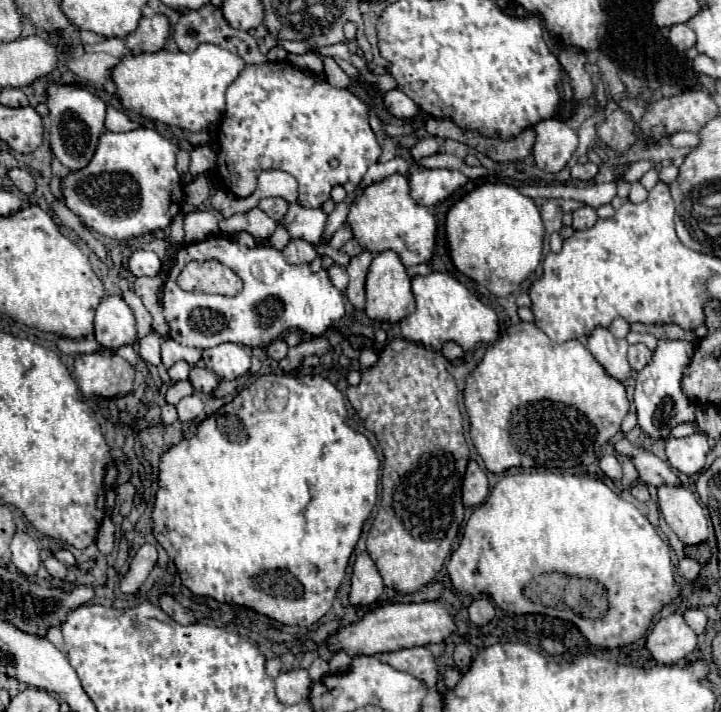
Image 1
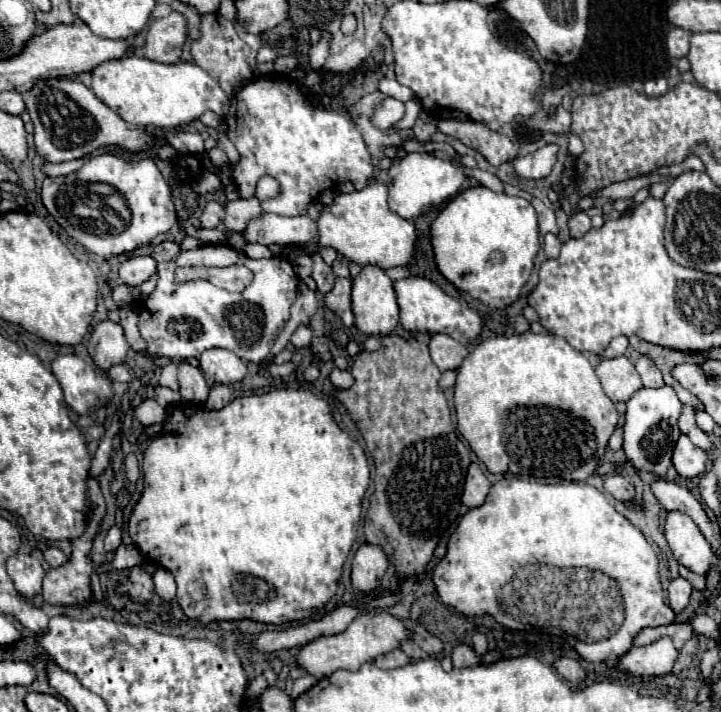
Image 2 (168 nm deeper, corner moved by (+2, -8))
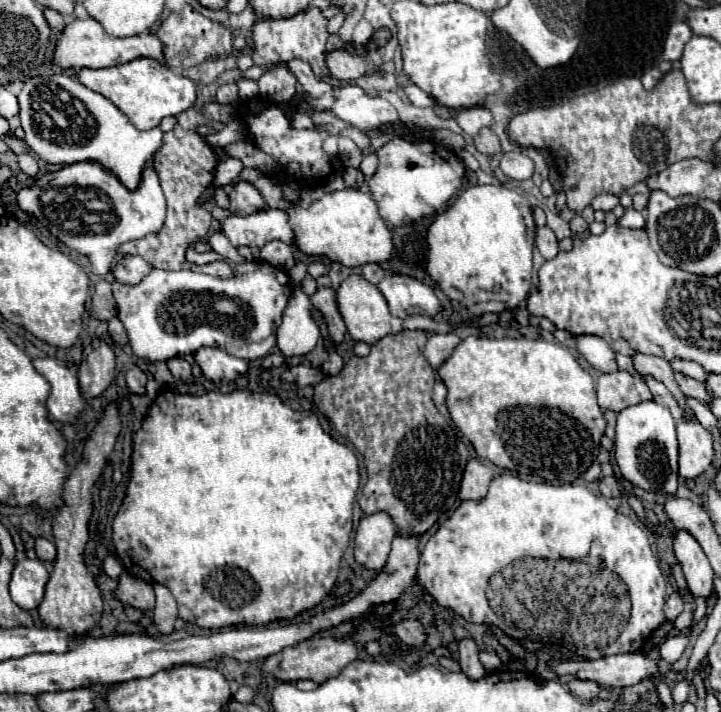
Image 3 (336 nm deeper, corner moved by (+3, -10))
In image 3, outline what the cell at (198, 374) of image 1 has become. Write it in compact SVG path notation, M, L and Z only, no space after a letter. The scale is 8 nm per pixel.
M172 358L172 360L168 360L168 368L170 368L170 372L172 372L172 376L176 380L190 382L192 370L190 370L190 364L184 358Z

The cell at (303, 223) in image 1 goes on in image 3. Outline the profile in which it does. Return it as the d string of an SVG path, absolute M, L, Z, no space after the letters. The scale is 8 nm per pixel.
M264 208L248 218L232 214L222 222L222 232L228 236L232 246L262 248L270 240L282 240L286 244L294 242L294 230L290 226L288 212L276 208Z

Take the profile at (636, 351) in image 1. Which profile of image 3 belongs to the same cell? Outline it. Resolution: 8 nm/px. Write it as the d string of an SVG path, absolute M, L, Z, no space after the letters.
M644 374L642 376L642 380L646 382L646 386L650 388L650 392L652 392L652 396L654 396L654 400L656 402L660 402L660 404L664 404L664 406L668 406L670 410L672 410L672 416L676 418L676 422L682 418L682 410L678 408L678 404L676 404L676 400L672 398L672 394L668 392L668 388L660 382L660 380L656 380L654 376L650 376L650 374Z

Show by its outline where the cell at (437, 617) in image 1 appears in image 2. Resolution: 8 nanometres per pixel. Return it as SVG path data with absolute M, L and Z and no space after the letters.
M367 612L367 614L357 616L345 632L335 634L335 636L323 636L323 638L317 638L315 642L309 642L307 646L299 650L295 660L299 668L303 668L307 674L313 674L317 680L321 680L325 676L331 676L339 668L359 670L361 664L375 660L375 656L387 654L399 648L401 640L405 638L409 638L409 632L407 628L403 628L401 620L393 618L387 612Z

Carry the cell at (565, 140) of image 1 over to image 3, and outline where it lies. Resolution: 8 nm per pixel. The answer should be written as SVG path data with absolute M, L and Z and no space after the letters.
M504 152L500 168L512 180L530 180L534 176L534 162L520 152Z

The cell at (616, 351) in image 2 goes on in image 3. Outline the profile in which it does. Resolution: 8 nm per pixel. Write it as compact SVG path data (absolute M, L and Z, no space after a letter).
M578 336L576 338L576 348L588 360L588 364L594 366L596 370L600 370L600 372L618 370L616 352L602 338L598 338L598 336Z

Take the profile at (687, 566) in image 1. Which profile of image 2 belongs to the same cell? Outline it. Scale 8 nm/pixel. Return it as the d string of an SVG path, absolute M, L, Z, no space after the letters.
M675 578L671 584L669 584L669 590L667 590L667 594L669 594L669 604L671 604L671 608L675 610L675 612L681 612L685 606L687 606L687 602L689 602L689 598L691 598L691 584L685 580L685 578Z

